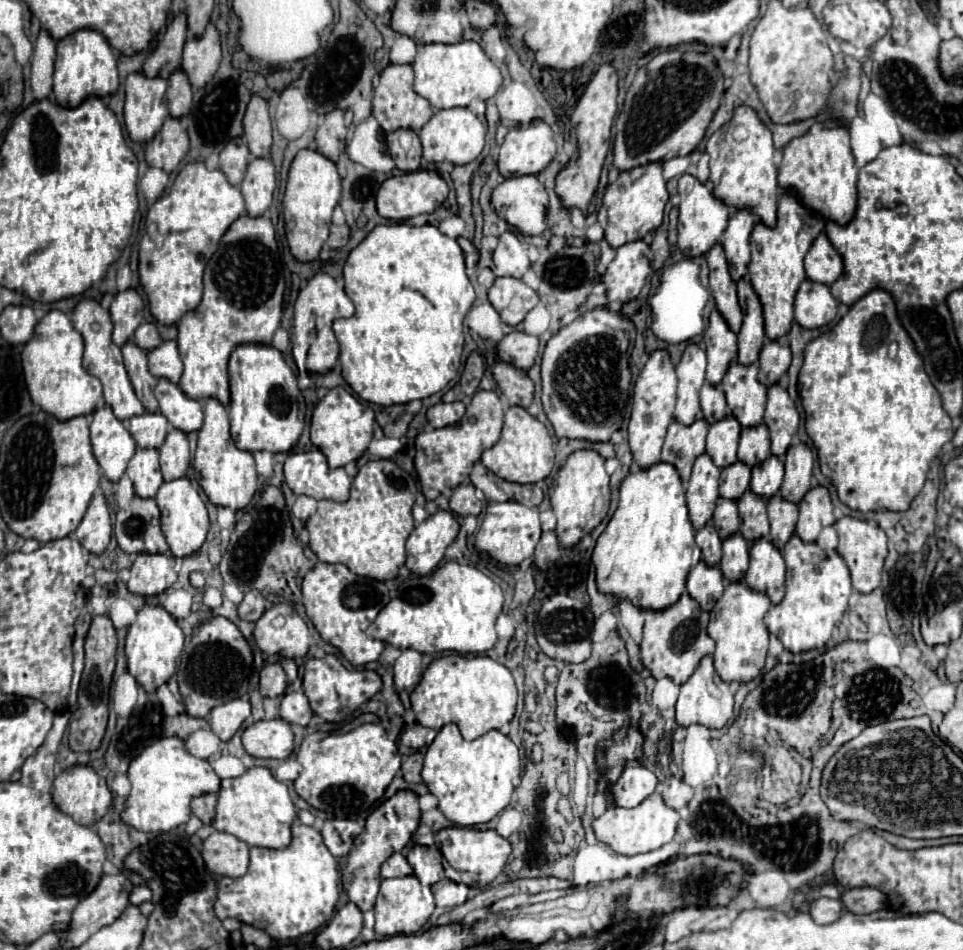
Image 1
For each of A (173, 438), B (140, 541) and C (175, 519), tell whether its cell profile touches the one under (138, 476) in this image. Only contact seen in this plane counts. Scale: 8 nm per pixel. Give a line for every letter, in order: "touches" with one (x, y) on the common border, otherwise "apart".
A: touches (159, 465)
B: touches (144, 497)
C: touches (158, 489)

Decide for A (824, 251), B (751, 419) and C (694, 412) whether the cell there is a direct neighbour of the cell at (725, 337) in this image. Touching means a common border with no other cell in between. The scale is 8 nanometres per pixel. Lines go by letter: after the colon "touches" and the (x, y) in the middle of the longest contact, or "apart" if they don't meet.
A: apart
B: touches (725, 371)
C: touches (706, 360)

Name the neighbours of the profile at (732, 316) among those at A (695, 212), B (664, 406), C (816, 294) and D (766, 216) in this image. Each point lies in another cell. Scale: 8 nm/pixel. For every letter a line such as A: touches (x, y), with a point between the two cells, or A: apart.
A: touches (711, 247)
B: apart
C: apart
D: apart

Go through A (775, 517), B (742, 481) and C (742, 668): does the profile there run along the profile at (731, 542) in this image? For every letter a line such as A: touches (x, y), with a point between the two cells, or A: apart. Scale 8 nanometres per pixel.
A: apart
B: apart
C: touches (735, 581)

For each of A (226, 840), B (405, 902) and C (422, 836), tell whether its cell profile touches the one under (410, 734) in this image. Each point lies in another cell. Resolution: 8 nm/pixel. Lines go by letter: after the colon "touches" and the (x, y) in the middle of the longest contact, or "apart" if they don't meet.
A: apart
B: apart
C: apart

